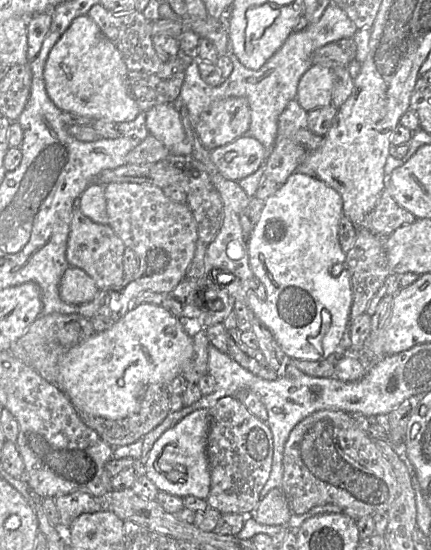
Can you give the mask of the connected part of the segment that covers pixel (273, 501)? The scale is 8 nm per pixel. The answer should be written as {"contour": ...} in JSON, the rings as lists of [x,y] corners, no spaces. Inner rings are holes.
{"contour":[[[280,488],[271,489],[267,495],[260,499],[257,506],[249,515],[256,522],[265,525],[287,524],[292,511],[289,507],[286,495]]]}

